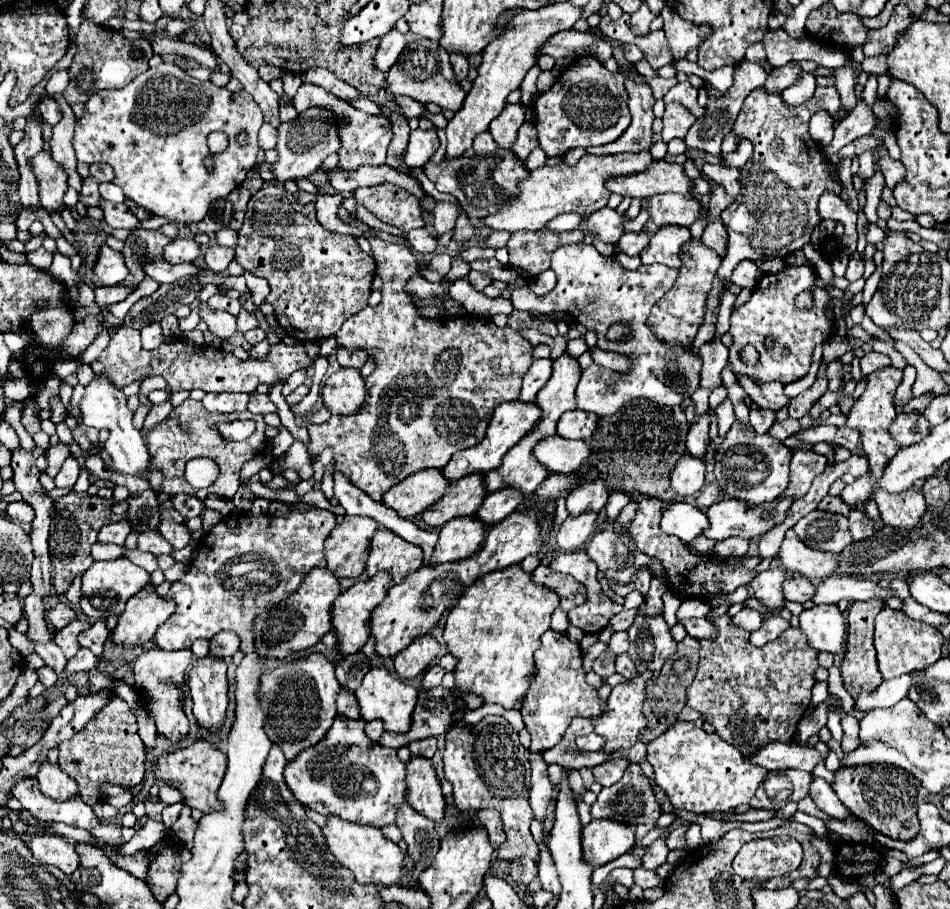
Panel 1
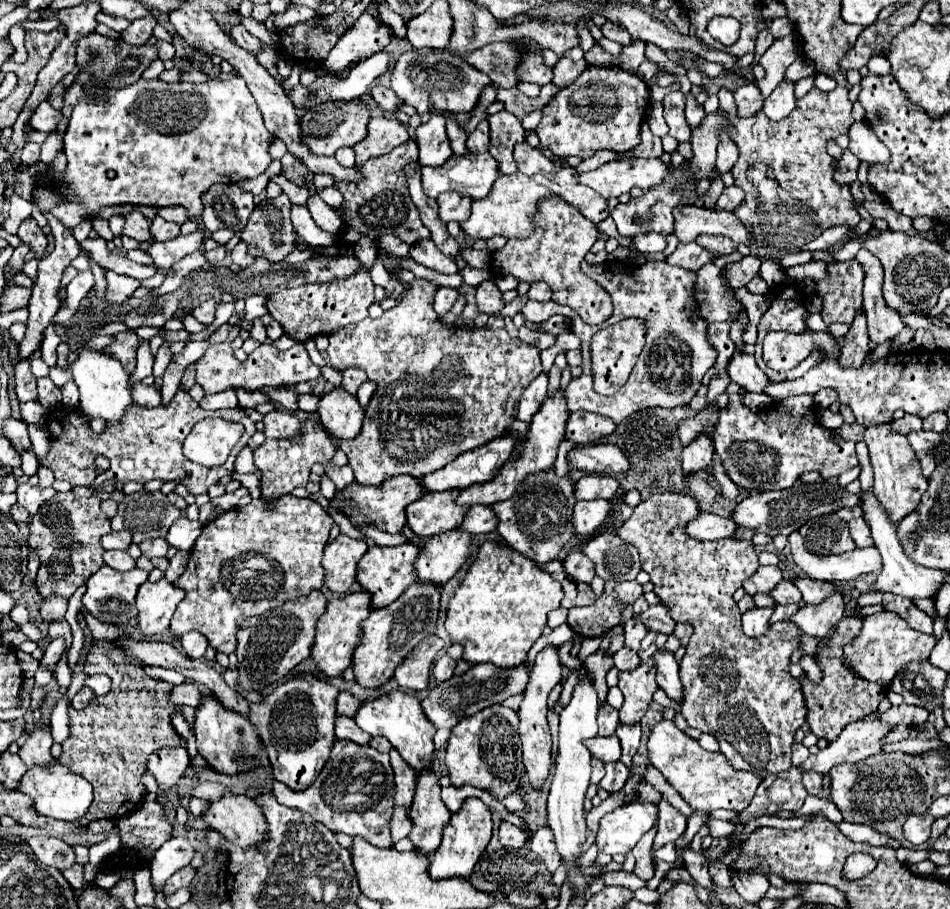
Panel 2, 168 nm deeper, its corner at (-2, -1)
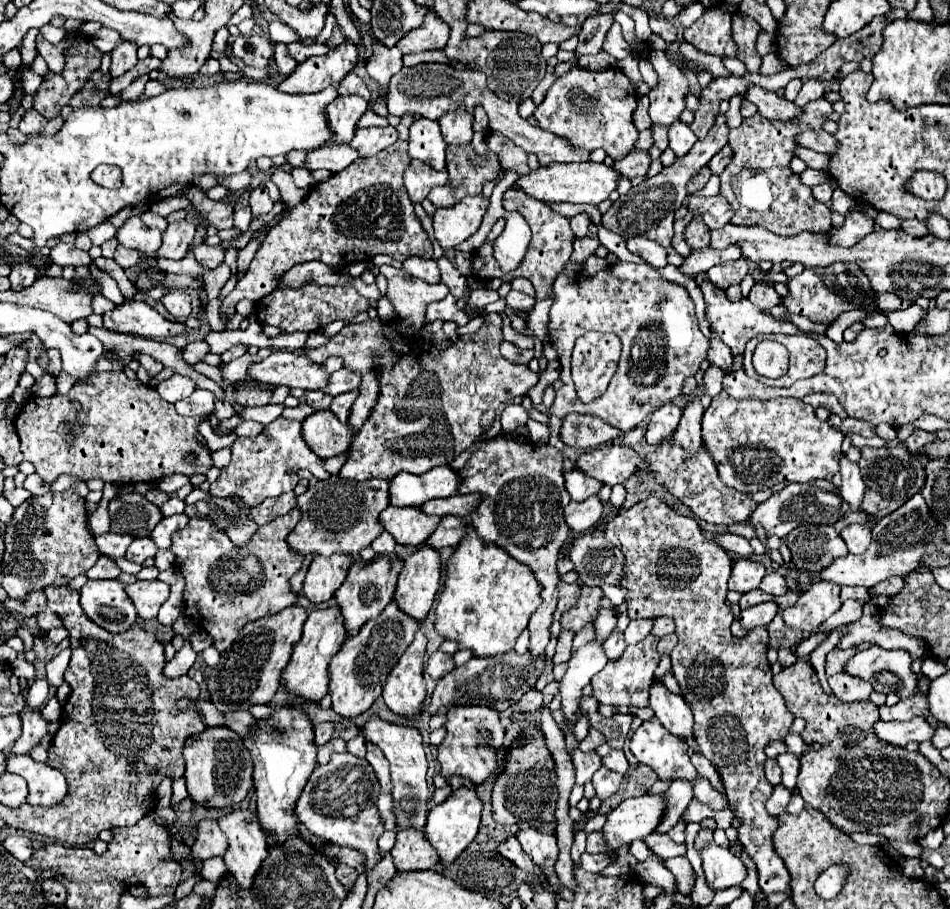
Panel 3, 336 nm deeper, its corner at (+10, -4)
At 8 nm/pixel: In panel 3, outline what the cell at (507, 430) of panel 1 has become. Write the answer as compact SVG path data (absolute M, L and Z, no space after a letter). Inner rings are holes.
M436 466L420 476L398 472L390 486L390 504L392 506L422 506L432 498L448 498L458 490L460 478L458 472L448 466Z

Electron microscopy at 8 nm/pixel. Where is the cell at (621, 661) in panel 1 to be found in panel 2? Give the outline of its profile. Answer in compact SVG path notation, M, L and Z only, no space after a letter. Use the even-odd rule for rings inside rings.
M622 647L614 655L614 667L618 667L618 671L632 671L632 669L636 669L636 665L640 665L640 657L636 651Z

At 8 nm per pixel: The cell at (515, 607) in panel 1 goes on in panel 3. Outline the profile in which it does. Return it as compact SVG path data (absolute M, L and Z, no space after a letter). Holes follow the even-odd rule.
M468 524L464 538L446 564L446 582L436 606L438 634L456 640L460 650L472 648L482 658L504 654L514 648L530 614L540 604L540 584L534 572L510 558L500 546L480 540L478 532Z

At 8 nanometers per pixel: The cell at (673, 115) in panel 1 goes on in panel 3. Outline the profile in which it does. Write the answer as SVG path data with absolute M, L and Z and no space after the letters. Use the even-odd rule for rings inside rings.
M652 50L650 62L654 70L658 72L658 86L650 90L650 118L654 124L670 126L676 122L686 108L686 94L690 92L688 88L688 78L684 76L682 70L678 70L674 64L668 62L666 54L662 50Z

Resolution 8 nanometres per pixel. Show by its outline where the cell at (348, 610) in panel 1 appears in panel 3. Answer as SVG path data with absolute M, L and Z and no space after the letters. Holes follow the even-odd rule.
M338 606L328 610L316 610L304 622L302 638L294 644L290 662L282 672L284 688L292 698L302 698L306 702L320 702L328 694L328 664L332 656L340 650L340 644L346 638L346 630L342 624L342 614Z

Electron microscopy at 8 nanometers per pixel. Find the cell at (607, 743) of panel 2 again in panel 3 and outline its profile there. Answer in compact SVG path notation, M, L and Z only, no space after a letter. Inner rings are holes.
M604 744L596 752L602 756L602 762L604 762L606 768L616 770L620 774L628 772L628 760L626 760L626 756L624 756L622 750L616 750L616 748L610 748L608 744Z

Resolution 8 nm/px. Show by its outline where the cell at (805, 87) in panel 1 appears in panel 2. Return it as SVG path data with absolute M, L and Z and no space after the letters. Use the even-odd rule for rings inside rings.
M782 79L780 85L772 91L772 95L766 99L764 103L764 113L770 119L784 119L788 117L788 113L792 113L792 109L796 109L796 101L798 97L794 95L794 81Z

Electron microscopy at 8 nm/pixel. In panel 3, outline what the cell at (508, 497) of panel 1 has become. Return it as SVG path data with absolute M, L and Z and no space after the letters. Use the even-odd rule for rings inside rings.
M444 516L432 536L426 540L426 546L440 550L446 546L456 546L464 536L464 522L456 516Z

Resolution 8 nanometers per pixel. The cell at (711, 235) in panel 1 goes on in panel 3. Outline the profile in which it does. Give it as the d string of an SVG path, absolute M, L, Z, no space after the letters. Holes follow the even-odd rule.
M692 218L692 222L684 230L684 240L692 250L704 248L710 244L710 230L702 224L700 218Z

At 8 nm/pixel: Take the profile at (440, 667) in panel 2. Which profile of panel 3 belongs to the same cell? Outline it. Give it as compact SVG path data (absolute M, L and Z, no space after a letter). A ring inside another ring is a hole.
M436 650L436 652L430 656L428 664L426 664L426 672L428 672L434 680L440 680L442 676L446 676L446 674L452 672L452 670L454 670L454 660L452 660L450 654L446 654L446 652L442 652L442 650Z

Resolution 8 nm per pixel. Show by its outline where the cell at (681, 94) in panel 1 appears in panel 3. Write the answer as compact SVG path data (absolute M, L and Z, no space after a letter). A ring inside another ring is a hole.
M674 122L672 126L670 126L670 148L672 148L672 152L676 154L676 158L680 158L680 156L686 156L688 154L688 150L694 146L694 142L696 142L696 136L694 136L694 132L690 130L690 126L688 124L682 124L682 122Z

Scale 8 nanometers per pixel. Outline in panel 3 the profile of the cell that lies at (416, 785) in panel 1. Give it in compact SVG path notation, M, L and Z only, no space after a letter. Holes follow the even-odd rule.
M414 828L398 830L396 844L392 848L392 858L396 872L418 872L418 870L436 870L438 856L436 850L428 844L426 836Z

